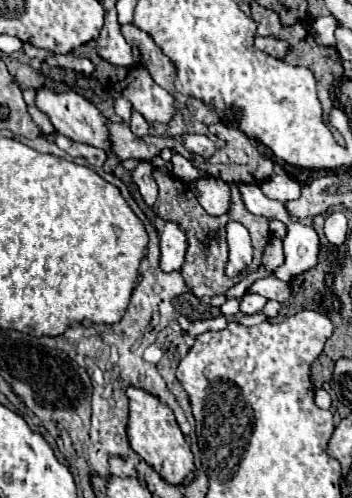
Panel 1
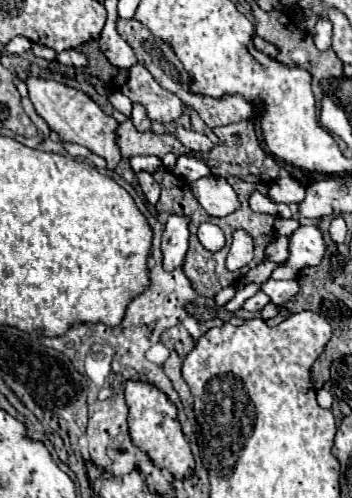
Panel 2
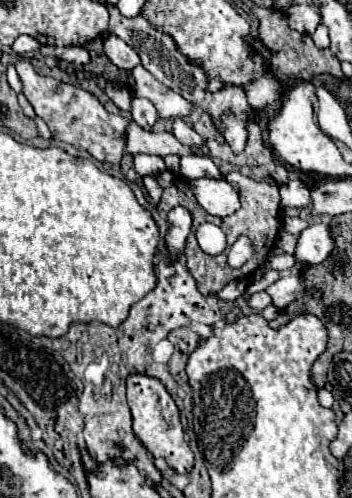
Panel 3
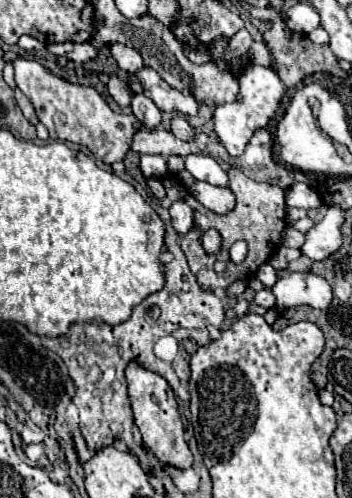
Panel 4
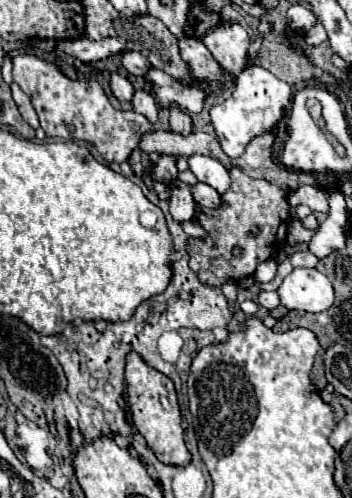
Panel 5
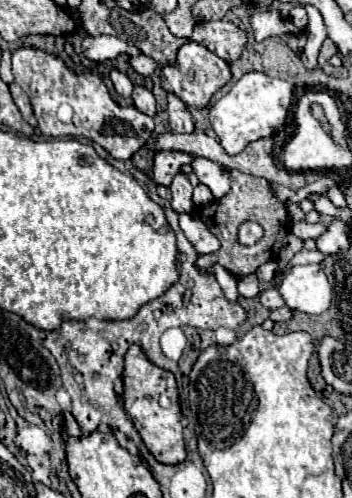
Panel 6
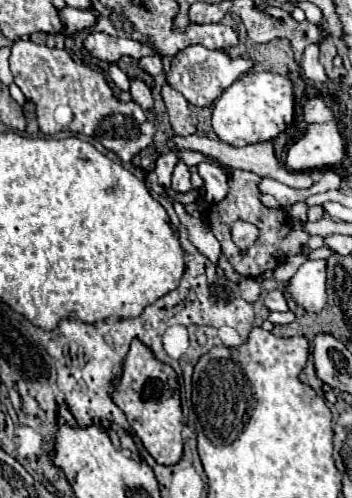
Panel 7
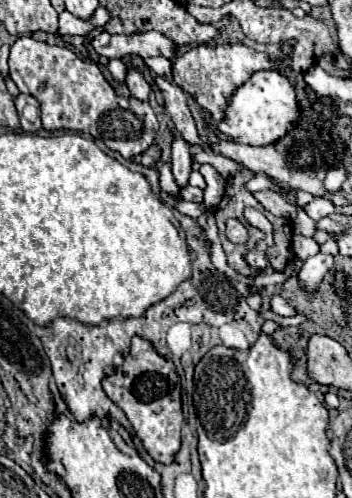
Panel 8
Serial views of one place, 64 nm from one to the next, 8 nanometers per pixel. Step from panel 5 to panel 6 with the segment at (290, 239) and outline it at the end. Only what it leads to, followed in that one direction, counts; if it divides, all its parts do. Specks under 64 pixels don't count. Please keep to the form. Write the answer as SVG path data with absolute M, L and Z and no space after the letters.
M294 222L292 224L292 228L290 228L290 232L294 234L294 236L298 236L298 238L302 238L302 240L314 240L316 236L320 236L320 232L324 232L324 224L308 224L308 222Z

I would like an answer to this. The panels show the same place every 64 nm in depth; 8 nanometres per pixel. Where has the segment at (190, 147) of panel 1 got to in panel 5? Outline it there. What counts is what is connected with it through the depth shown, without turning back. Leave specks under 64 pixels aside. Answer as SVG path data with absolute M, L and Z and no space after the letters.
M176 106L170 108L170 126L172 126L172 132L182 134L182 136L188 136L192 132L190 116L186 112L182 112L180 108L176 108Z

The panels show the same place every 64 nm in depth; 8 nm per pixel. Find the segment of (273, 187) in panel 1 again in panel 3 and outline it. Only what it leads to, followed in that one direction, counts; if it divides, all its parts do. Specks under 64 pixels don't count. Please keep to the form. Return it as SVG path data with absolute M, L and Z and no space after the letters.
M288 180L280 186L280 204L284 208L306 208L310 204L310 190L300 180Z

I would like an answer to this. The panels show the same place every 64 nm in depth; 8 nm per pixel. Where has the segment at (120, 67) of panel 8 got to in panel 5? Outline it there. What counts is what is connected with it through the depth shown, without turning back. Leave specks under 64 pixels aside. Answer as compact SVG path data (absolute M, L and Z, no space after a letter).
M112 74L112 80L110 80L110 90L112 90L112 94L120 100L120 102L128 102L130 98L132 98L132 94L134 94L134 88L132 88L132 84L126 80L126 78L122 78L120 74Z

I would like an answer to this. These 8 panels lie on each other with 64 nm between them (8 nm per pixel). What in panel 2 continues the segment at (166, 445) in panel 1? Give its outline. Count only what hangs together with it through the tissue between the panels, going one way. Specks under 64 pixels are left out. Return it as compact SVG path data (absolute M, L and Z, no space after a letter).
M130 380L126 384L126 404L130 408L128 426L134 446L146 452L154 466L168 470L176 480L190 478L194 472L194 456L190 452L190 444L180 430L176 406L156 386L136 380Z

